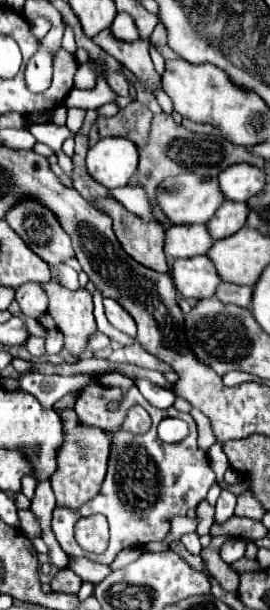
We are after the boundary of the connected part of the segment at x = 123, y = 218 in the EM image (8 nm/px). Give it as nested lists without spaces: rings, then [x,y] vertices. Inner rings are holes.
[[[110,199],[104,205],[94,205],[94,207],[102,207],[102,213],[106,213],[108,217],[112,217],[114,221],[114,233],[122,245],[122,249],[138,263],[142,263],[148,269],[166,273],[168,271],[168,261],[166,261],[166,253],[164,253],[164,227],[160,223],[144,223],[140,217],[132,215],[130,211],[126,211],[118,201]]]

